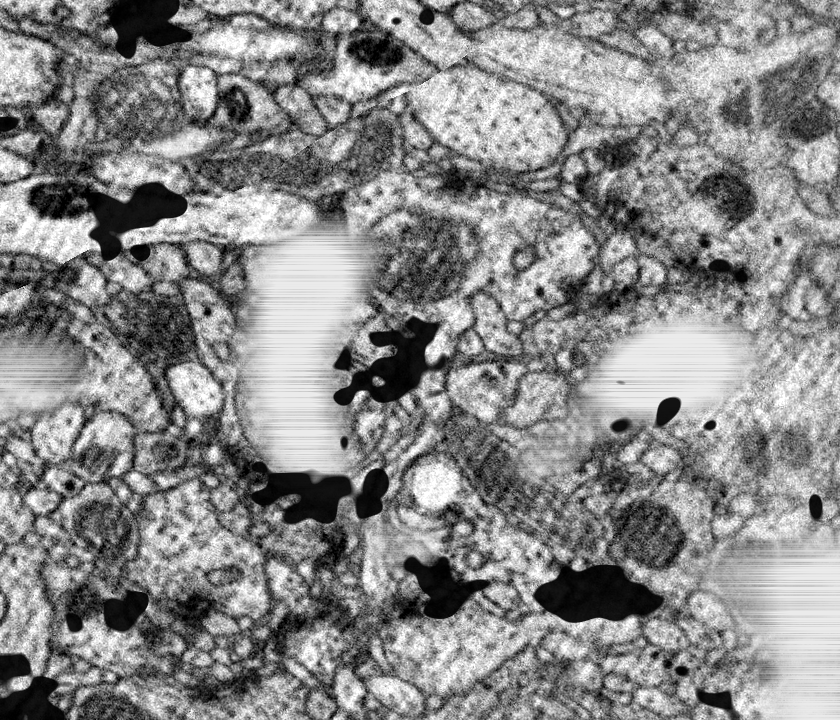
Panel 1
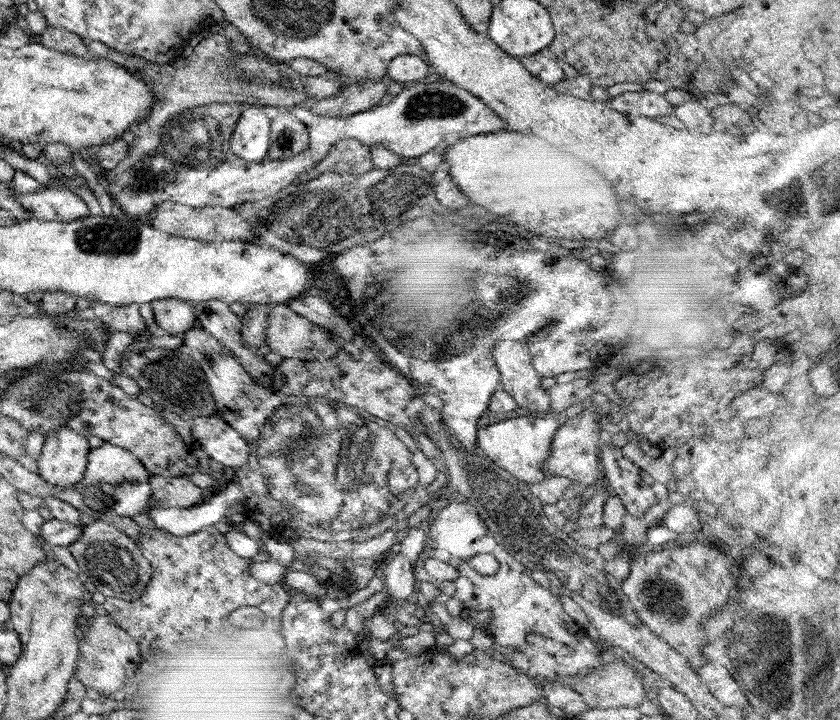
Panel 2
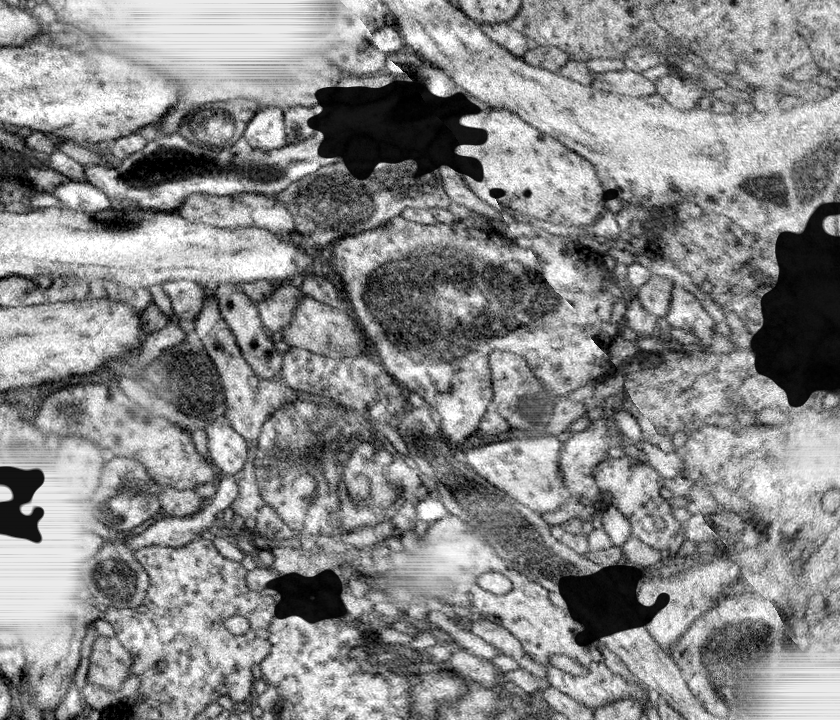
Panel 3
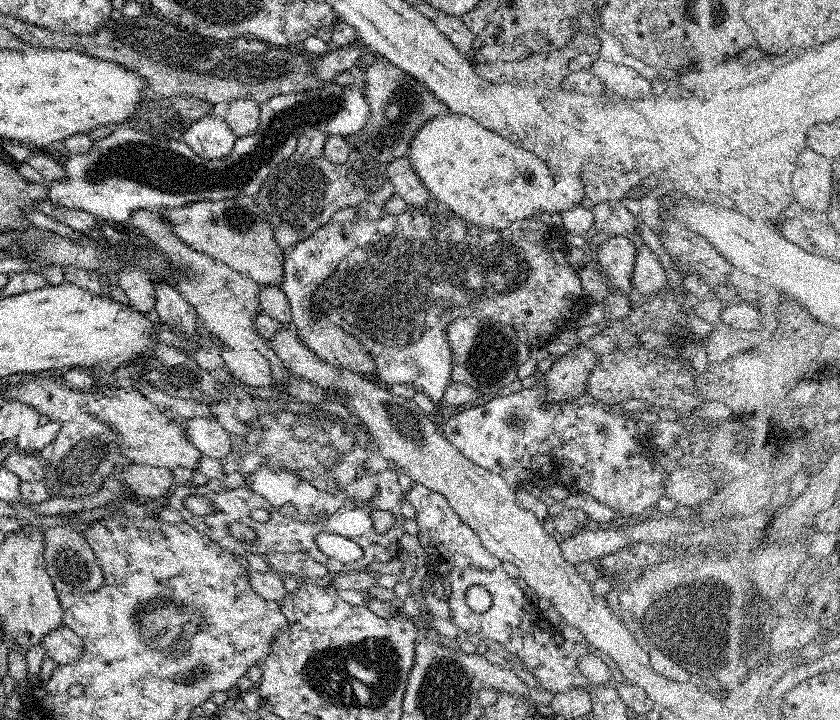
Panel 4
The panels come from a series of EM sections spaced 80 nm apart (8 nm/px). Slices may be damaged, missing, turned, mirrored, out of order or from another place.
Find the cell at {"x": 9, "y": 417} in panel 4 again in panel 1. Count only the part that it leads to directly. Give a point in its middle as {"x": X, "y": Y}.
{"x": 54, "y": 433}

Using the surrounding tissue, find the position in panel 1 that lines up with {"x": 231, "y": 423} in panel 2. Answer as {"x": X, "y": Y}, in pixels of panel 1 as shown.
{"x": 213, "y": 368}

